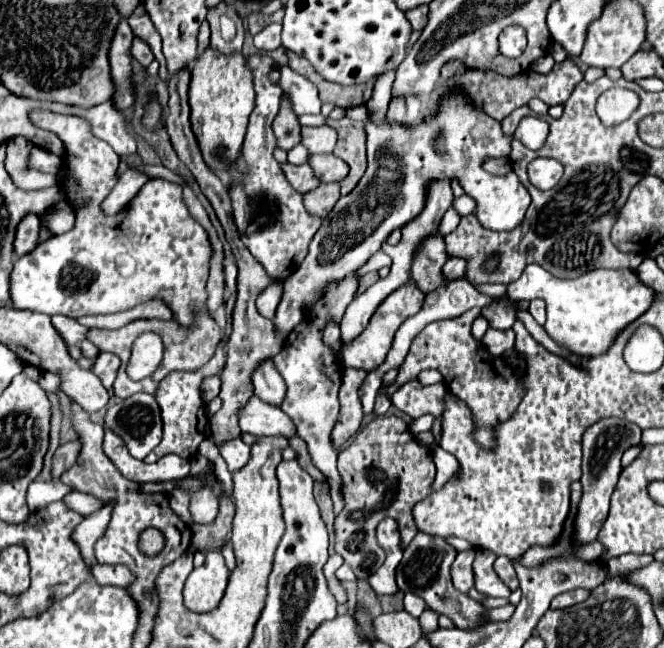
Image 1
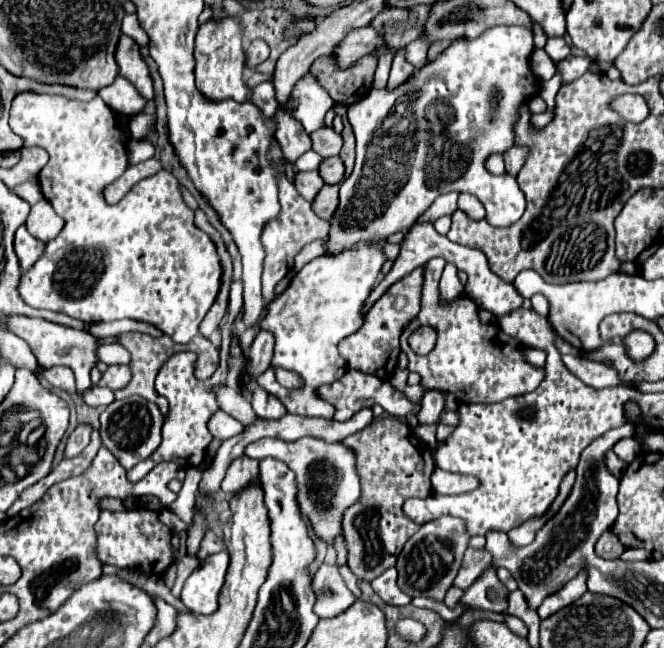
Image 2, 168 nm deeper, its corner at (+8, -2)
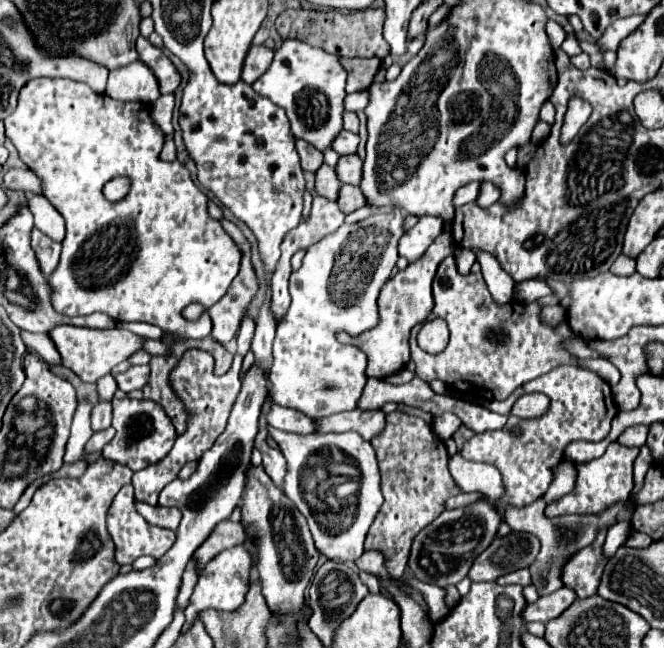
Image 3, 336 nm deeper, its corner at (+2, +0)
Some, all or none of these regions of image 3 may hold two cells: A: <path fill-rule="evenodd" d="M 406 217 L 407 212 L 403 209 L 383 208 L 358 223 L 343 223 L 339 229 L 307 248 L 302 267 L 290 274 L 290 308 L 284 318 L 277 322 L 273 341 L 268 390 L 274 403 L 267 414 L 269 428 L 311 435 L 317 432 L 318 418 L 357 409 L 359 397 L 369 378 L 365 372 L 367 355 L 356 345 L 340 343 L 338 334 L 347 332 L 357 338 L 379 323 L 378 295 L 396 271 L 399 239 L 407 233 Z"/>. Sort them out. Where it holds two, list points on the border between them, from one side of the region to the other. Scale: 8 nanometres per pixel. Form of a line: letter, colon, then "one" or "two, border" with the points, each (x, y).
A: two, border (274, 403), (298, 410), (316, 420)

